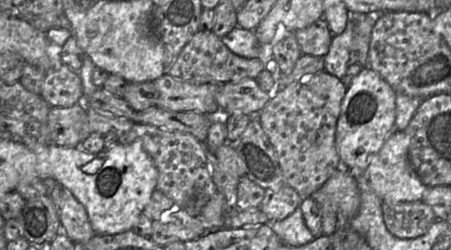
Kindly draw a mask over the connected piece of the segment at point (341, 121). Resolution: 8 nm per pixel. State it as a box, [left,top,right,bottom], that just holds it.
[335,66,396,175]

